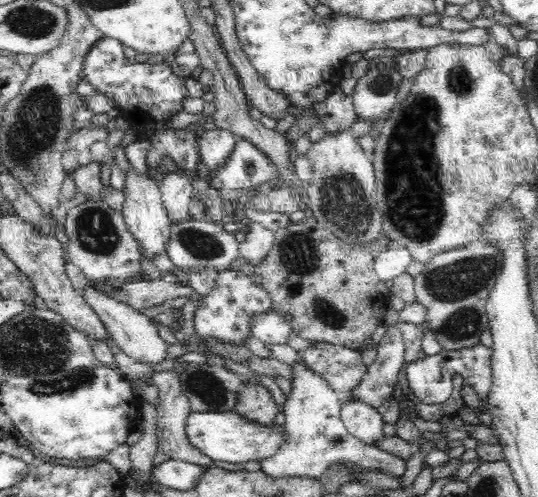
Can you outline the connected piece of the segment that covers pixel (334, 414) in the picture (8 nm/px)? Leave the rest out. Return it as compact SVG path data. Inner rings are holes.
M300 352L300 362L292 364L290 369L292 391L283 404L286 440L272 456L260 461L264 474L272 478L303 475L321 479L324 471L332 464L354 463L394 477L403 476L406 470L406 461L403 458L384 452L374 445L365 445L348 432L341 417L340 399L329 388L328 381L317 377L305 366L303 352Z

